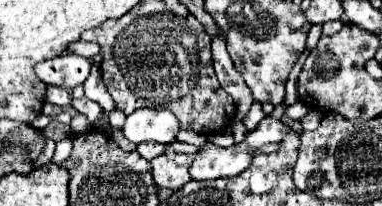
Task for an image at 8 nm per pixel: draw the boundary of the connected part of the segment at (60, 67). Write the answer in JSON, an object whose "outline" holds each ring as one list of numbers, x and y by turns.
{"outline":[[60,55,48,61,42,61,34,67,38,79,46,85,72,89,76,85,82,85,90,73,90,59,80,55]]}

